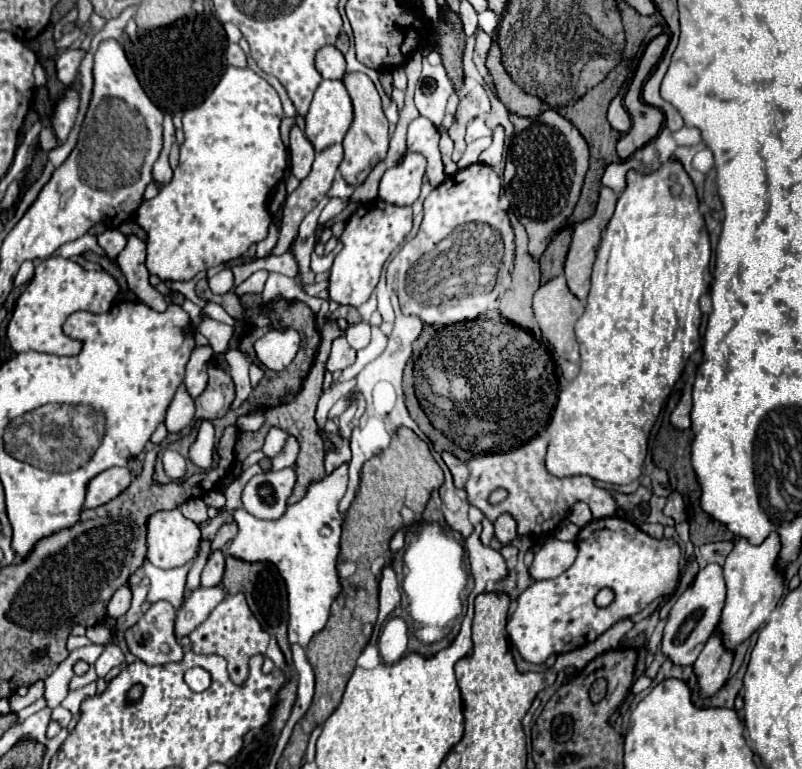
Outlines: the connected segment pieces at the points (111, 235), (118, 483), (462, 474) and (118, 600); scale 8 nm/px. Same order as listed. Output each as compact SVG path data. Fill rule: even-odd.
M108 229L98 237L98 245L106 251L110 261L116 261L118 253L124 249L126 245L126 235L122 235L118 229Z
M110 467L90 479L86 489L86 509L94 509L98 505L108 503L110 499L118 497L130 485L130 471L126 467Z
M442 453L442 459L444 459L444 463L448 465L448 469L450 469L452 477L454 477L454 485L458 489L464 489L464 485L468 481L468 475L470 475L466 463L462 463L460 459L456 459L452 453Z
M120 587L112 595L112 599L108 603L108 617L120 617L120 615L124 615L128 611L128 607L130 607L130 597L132 597L130 589L128 587Z

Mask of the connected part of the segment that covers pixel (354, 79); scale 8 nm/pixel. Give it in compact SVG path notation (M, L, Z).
M346 73L342 77L344 87L348 89L350 97L352 97L352 105L354 105L354 121L344 137L344 159L340 163L340 173L346 179L346 183L350 185L360 185L370 169L382 161L386 157L386 149L388 149L388 119L382 113L382 101L380 95L374 87L374 83L370 81L370 77L366 77L364 73Z

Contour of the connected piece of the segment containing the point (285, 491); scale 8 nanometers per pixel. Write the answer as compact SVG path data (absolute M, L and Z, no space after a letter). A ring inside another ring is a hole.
M292 467L276 473L260 473L252 477L242 491L242 505L258 519L276 521L286 513L286 501L292 495L296 475Z

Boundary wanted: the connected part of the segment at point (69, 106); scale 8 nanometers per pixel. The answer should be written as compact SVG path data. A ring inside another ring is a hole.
M70 89L56 105L56 111L54 111L54 121L52 121L52 127L54 127L54 133L58 137L60 143L66 141L72 125L74 125L74 119L76 119L76 113L78 113L78 93L74 89Z

